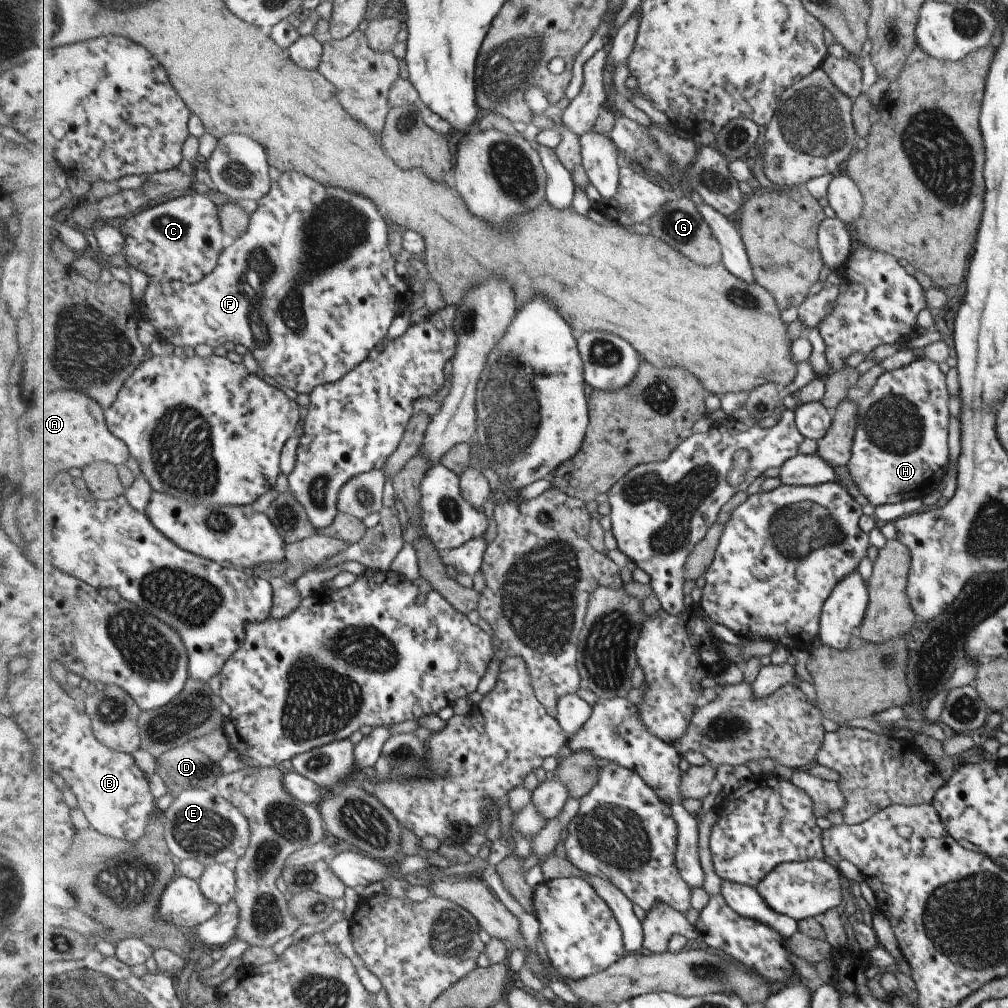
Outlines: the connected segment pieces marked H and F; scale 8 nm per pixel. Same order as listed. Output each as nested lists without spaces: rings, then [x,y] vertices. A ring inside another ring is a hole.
[[[917,357],[907,366],[885,371],[873,388],[856,401],[857,426],[853,434],[850,457],[846,463],[851,482],[857,486],[871,506],[891,504],[909,500],[922,499],[940,487],[946,475],[947,457],[947,423],[949,402],[945,387],[945,376],[937,363],[929,358]]]
[[[289,171],[282,173],[277,181],[273,181],[269,194],[263,199],[259,199],[257,206],[256,211],[251,214],[252,219],[248,231],[236,241],[228,242],[219,262],[217,262],[217,268],[209,276],[205,276],[197,284],[187,284],[178,280],[161,284],[151,280],[148,282],[141,303],[145,307],[149,322],[158,331],[159,338],[170,343],[173,347],[197,348],[201,344],[211,347],[225,346],[225,342],[232,342],[234,345],[242,344],[253,354],[264,374],[273,378],[279,385],[310,395],[317,387],[341,380],[349,372],[359,367],[364,360],[374,355],[373,348],[386,341],[389,326],[393,324],[395,315],[401,316],[409,308],[409,304],[413,302],[414,294],[409,279],[397,274],[397,260],[389,250],[390,236],[387,222],[385,222],[380,209],[377,208],[376,201],[371,198],[347,192],[342,188],[321,184],[321,182],[313,180],[312,176],[307,176],[302,172]]]

